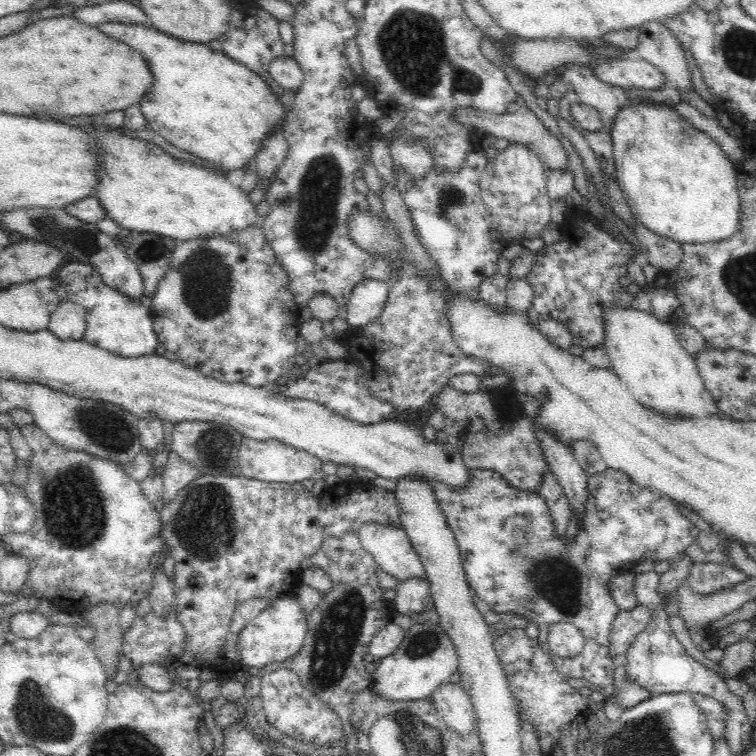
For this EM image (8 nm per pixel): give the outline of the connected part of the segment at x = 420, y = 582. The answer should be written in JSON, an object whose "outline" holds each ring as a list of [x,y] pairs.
{"outline":[[[412,576],[399,581],[397,595],[392,608],[394,613],[410,616],[414,612],[424,612],[435,608],[435,600],[430,592],[426,576]]]}

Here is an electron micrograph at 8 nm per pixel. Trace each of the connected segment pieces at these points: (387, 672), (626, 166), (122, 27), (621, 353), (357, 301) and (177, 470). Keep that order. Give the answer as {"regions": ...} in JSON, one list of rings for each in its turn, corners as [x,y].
{"regions":[[[[439,622],[412,623],[400,647],[392,655],[378,660],[376,665],[378,670],[370,689],[374,688],[378,697],[392,701],[430,700],[438,687],[450,683],[451,677],[459,671],[456,647]]],[[[658,103],[648,108],[624,107],[611,128],[616,181],[636,222],[649,232],[680,244],[711,243],[726,240],[740,232],[740,196],[737,167],[725,156],[716,141],[694,128],[688,119],[677,115],[671,104]]],[[[103,22],[98,29],[114,40],[128,44],[130,48],[142,52],[148,69],[154,78],[154,86],[148,90],[146,98],[138,102],[138,107],[144,115],[146,126],[160,134],[170,144],[185,150],[198,158],[212,162],[224,170],[243,170],[258,153],[260,142],[266,134],[274,132],[281,126],[286,112],[278,95],[274,95],[270,87],[256,73],[244,65],[228,58],[223,51],[211,50],[206,43],[188,42],[160,32],[148,24]]],[[[610,306],[604,314],[602,347],[610,359],[611,368],[642,405],[665,416],[721,416],[716,401],[708,393],[696,369],[696,359],[688,354],[677,339],[677,329],[657,316],[631,306]]],[[[364,278],[350,292],[347,307],[347,322],[351,326],[366,326],[374,322],[387,302],[390,283],[374,278]]],[[[174,451],[168,453],[168,460],[163,470],[162,486],[166,501],[174,500],[174,497],[193,480],[196,480],[201,472],[194,468],[187,460],[178,456]]]]}

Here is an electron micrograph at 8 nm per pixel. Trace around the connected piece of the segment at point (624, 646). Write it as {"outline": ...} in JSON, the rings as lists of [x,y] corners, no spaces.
{"outline":[[[640,603],[628,610],[619,609],[610,633],[610,653],[613,658],[624,656],[634,643],[637,634],[647,628],[650,619],[651,610]]]}

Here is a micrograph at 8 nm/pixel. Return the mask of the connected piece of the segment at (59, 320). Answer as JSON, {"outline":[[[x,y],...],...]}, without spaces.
{"outline":[[[70,301],[61,302],[50,316],[48,330],[60,340],[82,340],[87,327],[85,308]]]}

